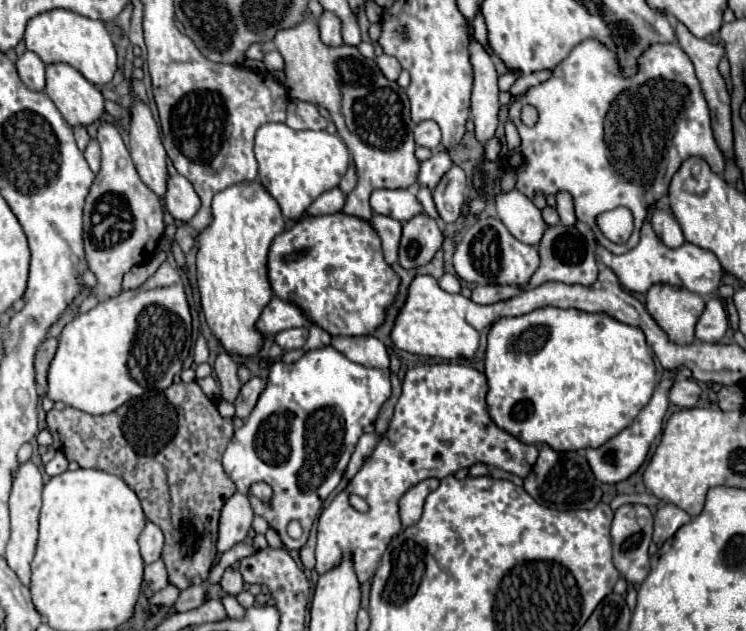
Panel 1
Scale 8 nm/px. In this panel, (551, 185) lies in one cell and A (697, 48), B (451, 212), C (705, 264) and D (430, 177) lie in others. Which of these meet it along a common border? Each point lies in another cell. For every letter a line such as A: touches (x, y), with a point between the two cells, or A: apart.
A: touches (703, 97)
B: apart
C: touches (628, 249)
D: apart

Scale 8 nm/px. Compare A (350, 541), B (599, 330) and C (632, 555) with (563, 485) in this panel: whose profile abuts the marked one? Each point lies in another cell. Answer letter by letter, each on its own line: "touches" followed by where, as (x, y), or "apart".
A: touches (533, 464)
B: touches (560, 451)
C: apart

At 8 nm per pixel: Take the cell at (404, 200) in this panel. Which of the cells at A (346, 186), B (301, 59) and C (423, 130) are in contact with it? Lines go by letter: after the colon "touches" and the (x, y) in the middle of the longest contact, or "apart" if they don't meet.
A: apart
B: touches (384, 188)
C: apart

